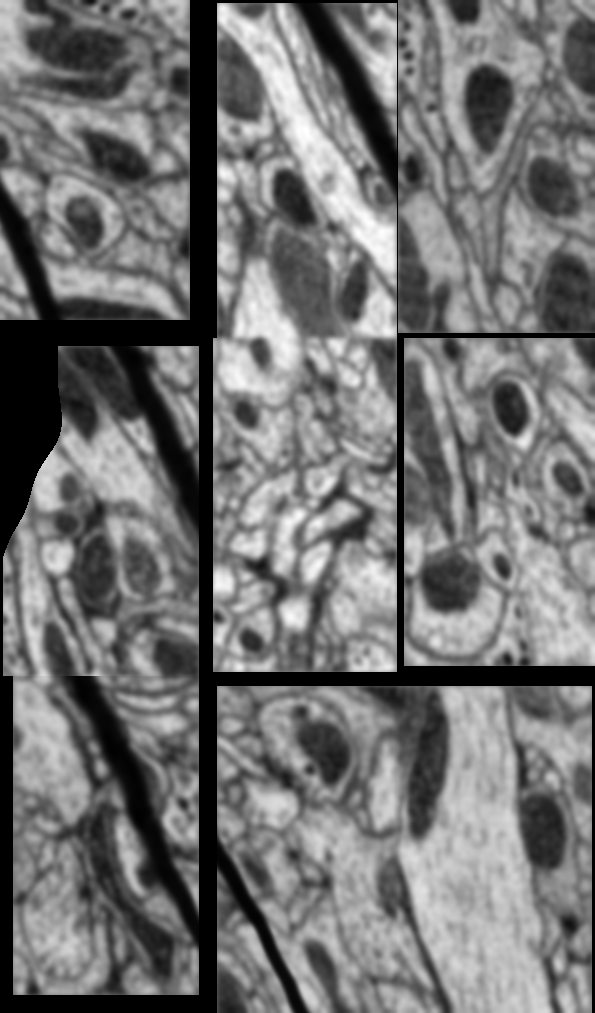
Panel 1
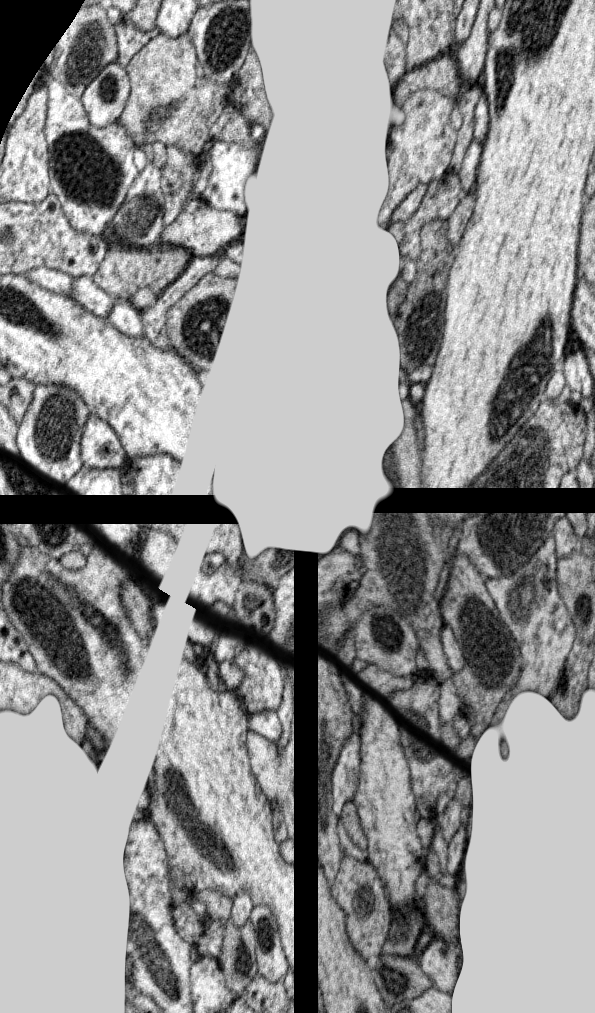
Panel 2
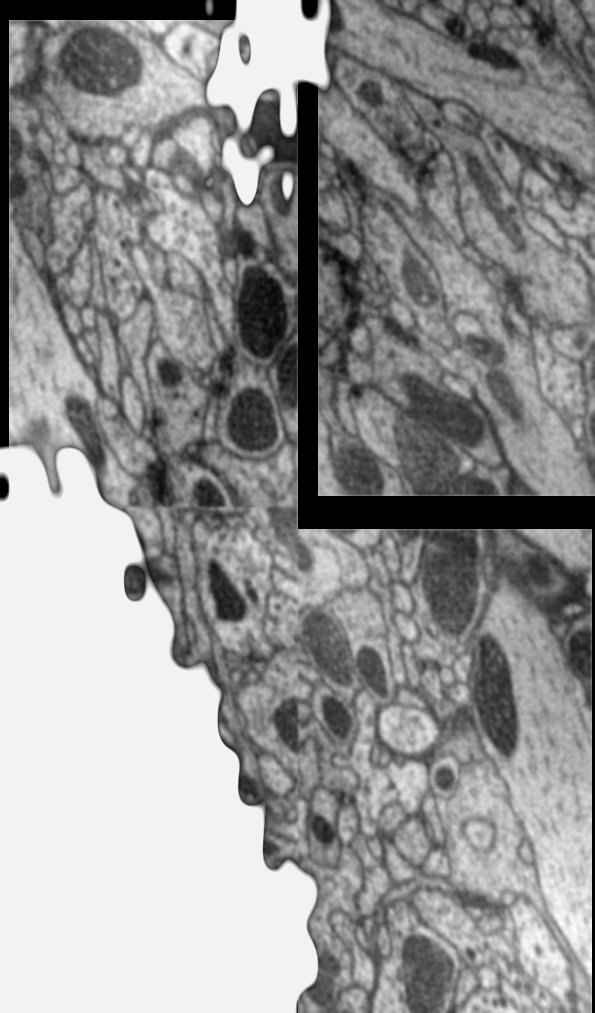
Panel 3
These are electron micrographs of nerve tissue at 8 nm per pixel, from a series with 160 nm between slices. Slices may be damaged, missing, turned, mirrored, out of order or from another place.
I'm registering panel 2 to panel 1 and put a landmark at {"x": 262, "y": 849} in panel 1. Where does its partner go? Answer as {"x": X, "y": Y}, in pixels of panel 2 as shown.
{"x": 221, "y": 952}

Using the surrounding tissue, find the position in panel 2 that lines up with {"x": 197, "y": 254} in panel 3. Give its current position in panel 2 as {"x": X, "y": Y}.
{"x": 252, "y": 129}

